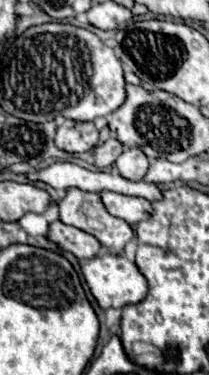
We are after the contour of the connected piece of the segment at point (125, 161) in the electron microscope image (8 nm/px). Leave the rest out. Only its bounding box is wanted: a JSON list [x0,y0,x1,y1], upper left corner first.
[114,147,150,181]

